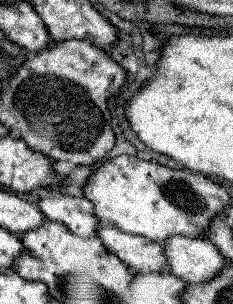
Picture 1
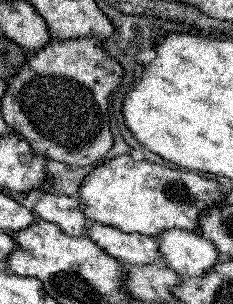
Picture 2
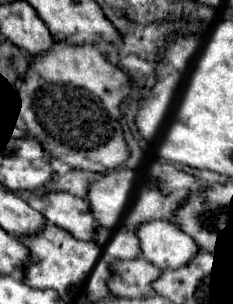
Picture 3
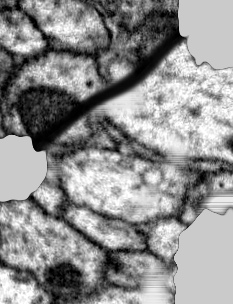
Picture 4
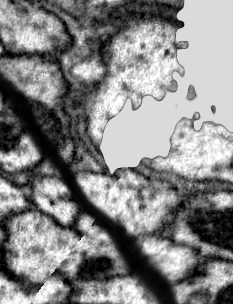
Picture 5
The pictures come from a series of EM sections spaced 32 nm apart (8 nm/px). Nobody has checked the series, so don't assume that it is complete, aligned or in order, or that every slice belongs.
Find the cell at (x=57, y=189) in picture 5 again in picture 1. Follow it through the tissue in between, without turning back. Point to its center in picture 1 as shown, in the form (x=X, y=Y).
(x=77, y=215)

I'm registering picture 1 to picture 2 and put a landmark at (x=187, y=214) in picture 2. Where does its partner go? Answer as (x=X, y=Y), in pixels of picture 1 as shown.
(x=188, y=218)

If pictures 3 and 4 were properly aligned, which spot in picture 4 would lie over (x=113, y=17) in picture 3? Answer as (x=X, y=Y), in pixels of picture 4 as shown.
(x=111, y=26)

